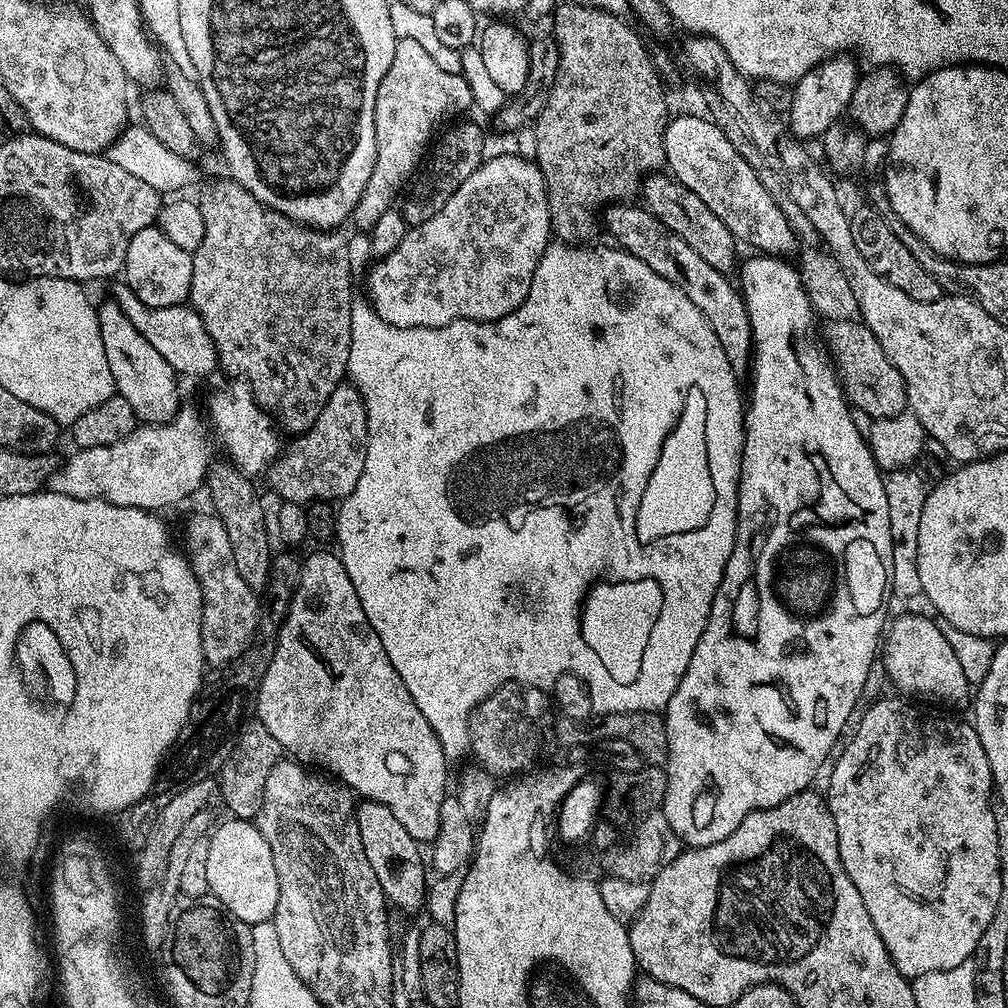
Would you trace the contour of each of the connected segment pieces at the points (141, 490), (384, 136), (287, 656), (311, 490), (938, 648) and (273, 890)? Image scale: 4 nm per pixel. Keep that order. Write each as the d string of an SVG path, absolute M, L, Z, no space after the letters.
M188 406L181 407L176 417L167 424L141 423L126 438L110 446L94 446L73 451L73 456L65 464L61 463L48 478L47 487L58 494L66 494L79 500L105 500L123 508L143 508L160 510L168 508L196 491L201 491L205 483L210 459L208 460L208 440L204 437L204 420Z
M414 38L397 39L390 70L386 70L378 86L378 98L374 102L374 170L370 170L370 179L362 189L362 198L358 198L358 206L354 206L350 224L361 234L371 232L378 217L397 203L398 197L421 167L426 149L437 135L436 127L443 120L451 121L456 118L451 116L472 107L470 86L463 76L439 68L434 58L430 58L430 54L426 54L426 50L420 43L414 42Z
M316 552L309 560L303 561L300 581L296 587L294 598L290 602L290 610L286 622L282 626L282 634L278 638L274 658L270 658L270 666L266 669L258 694L254 698L254 716L255 719L262 722L262 726L266 726L266 730L270 730L270 734L274 734L274 738L279 742L281 749L289 757L295 758L305 766L318 764L322 767L319 769L342 782L345 788L352 789L357 797L382 802L382 806L390 806L390 810L394 810L394 815L398 817L398 822L402 822L402 826L406 826L410 830L410 834L416 841L435 841L439 834L440 811L443 800L449 791L448 768L450 768L450 761L446 758L446 754L442 750L442 742L434 734L430 722L426 720L422 710L414 704L410 690L406 690L402 678L398 678L398 670L394 670L378 634L370 626L370 622L366 618L366 610L362 610L362 602L354 590L354 582L350 582L350 574L346 574L346 566L340 560L339 555L327 556L324 552Z
M341 382L330 394L326 406L322 406L322 414L318 414L316 427L299 433L289 446L280 453L266 473L266 481L285 503L308 505L314 501L327 500L338 502L348 497L357 486L362 470L365 468L365 454L368 446L368 415L362 402L360 389L351 382Z
M931 615L929 616L900 616L893 624L891 621L882 640L882 664L884 660L884 668L888 671L889 678L902 691L909 692L909 694L904 693L909 697L921 696L922 699L933 700L936 704L964 704L967 700L969 703L970 685L966 674L962 672L962 665L958 662L954 650L950 650L945 629Z
M228 818L225 824L217 823L208 845L210 854L206 854L206 882L209 893L220 907L229 912L233 920L250 925L271 920L278 906L278 870L274 870L270 842L262 838L255 823L235 818Z

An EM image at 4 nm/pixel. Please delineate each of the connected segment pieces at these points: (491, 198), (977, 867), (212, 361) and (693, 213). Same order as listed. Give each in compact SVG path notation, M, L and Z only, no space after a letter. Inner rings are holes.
M509 155L485 160L477 166L454 190L449 200L436 211L426 222L409 227L406 238L402 238L401 244L390 254L379 257L376 265L368 272L368 296L372 308L386 322L403 328L444 328L455 320L497 320L522 306L526 294L530 294L530 286L534 278L534 270L538 270L538 262L542 254L548 248L550 237L553 235L552 223L550 222L550 210L548 209L548 195L540 168L531 159L524 159L520 155Z
M907 699L904 700L880 700L865 710L852 741L844 749L839 749L840 757L838 752L835 757L836 765L835 760L831 765L833 768L828 776L826 799L834 818L834 826L838 830L838 854L842 858L842 866L846 874L850 874L850 882L858 886L858 894L862 894L862 902L870 914L870 922L874 922L874 930L878 930L878 938L882 938L894 966L898 966L903 976L915 978L938 970L954 970L954 966L962 966L962 962L975 957L978 938L982 938L986 926L990 926L990 918L994 918L994 910L998 910L998 898L1002 894L1002 874L998 858L998 826L994 826L992 809L992 771L975 727L971 723L963 724L960 720L947 720L944 716L931 716L930 713L907 704L912 703Z
M126 282L116 283L111 285L113 286L110 292L111 299L116 301L122 314L130 318L134 330L138 330L138 334L142 334L142 338L146 338L146 342L150 342L150 346L154 346L154 350L158 350L158 354L162 354L162 358L166 358L166 362L170 362L172 369L181 377L208 376L212 371L214 373L217 371L216 347L202 318L192 307L182 303L151 308L146 306L146 302L142 302L142 298L138 298L138 294L134 294L134 290L130 290Z
M653 174L644 179L643 196L643 207L647 208L650 214L654 214L654 218L661 220L670 230L674 230L674 234L678 234L678 238L689 244L704 261L710 262L714 270L731 273L732 263L733 268L737 263L737 241L731 230L722 222L722 218L718 218L718 214L714 214L714 210L710 210L710 206L706 206L706 202L698 198L698 194L694 194L694 190L682 186L671 175Z

